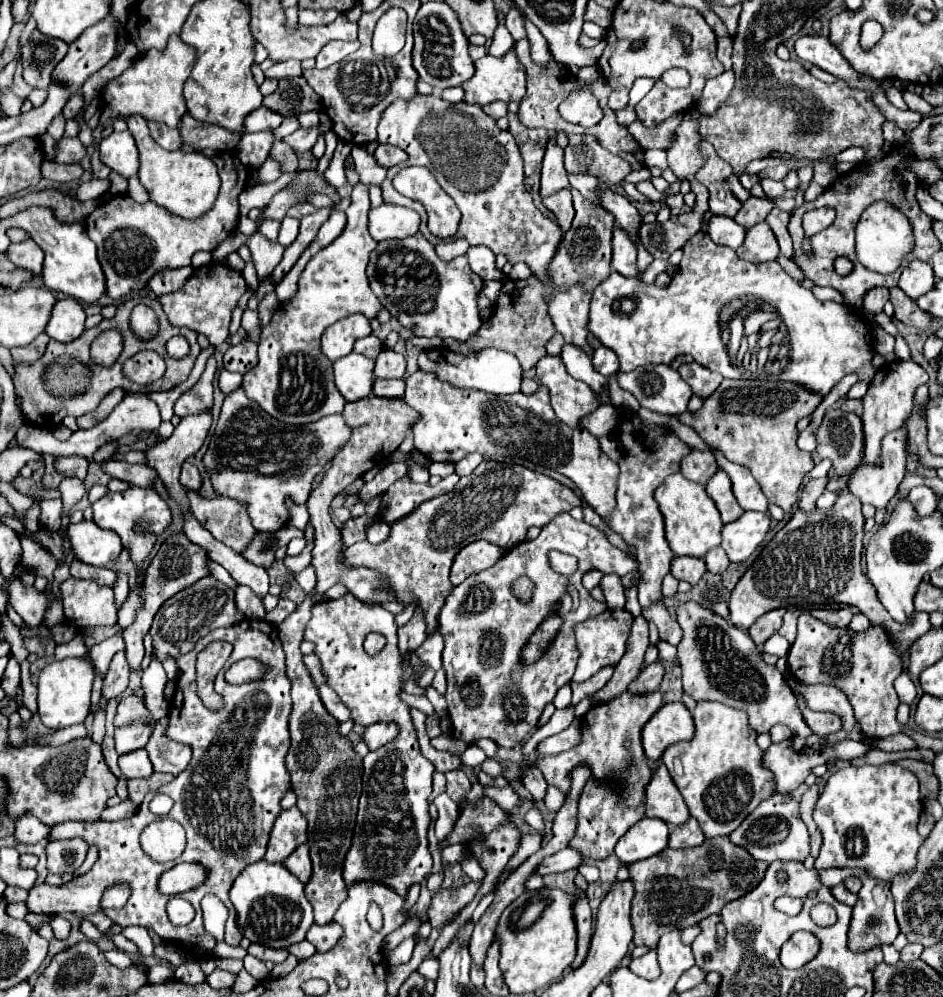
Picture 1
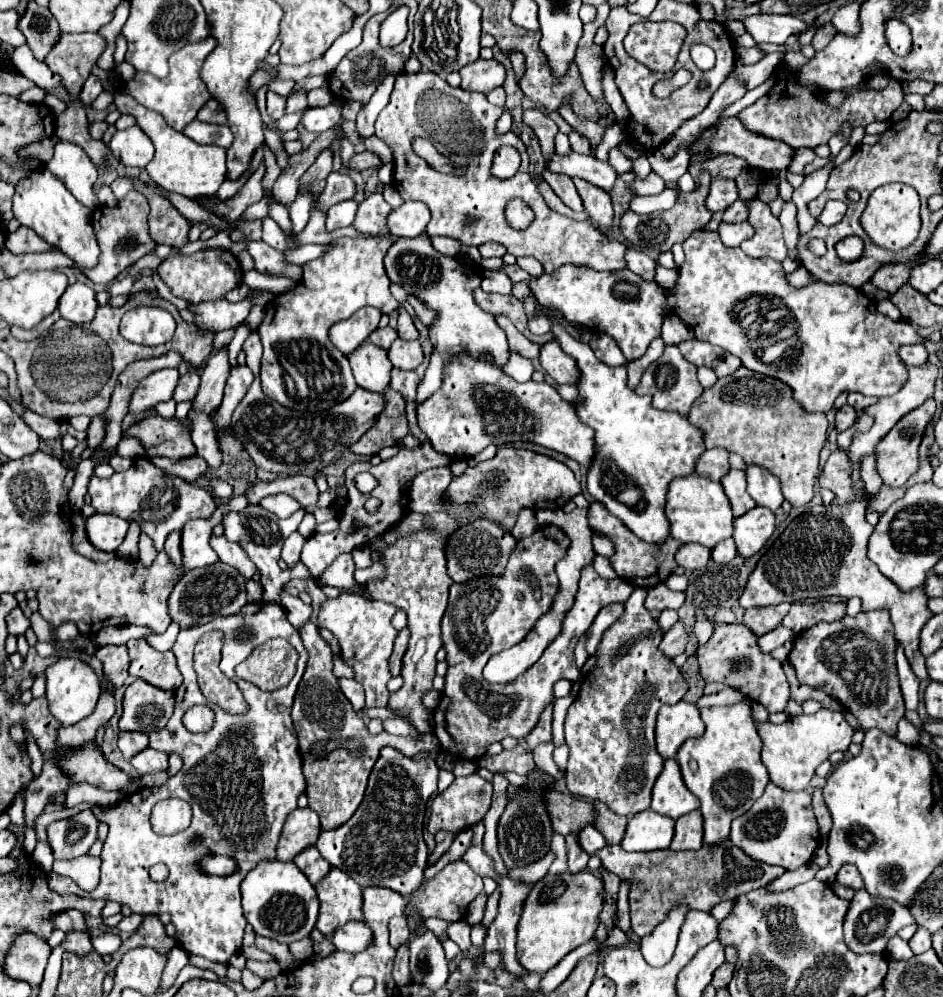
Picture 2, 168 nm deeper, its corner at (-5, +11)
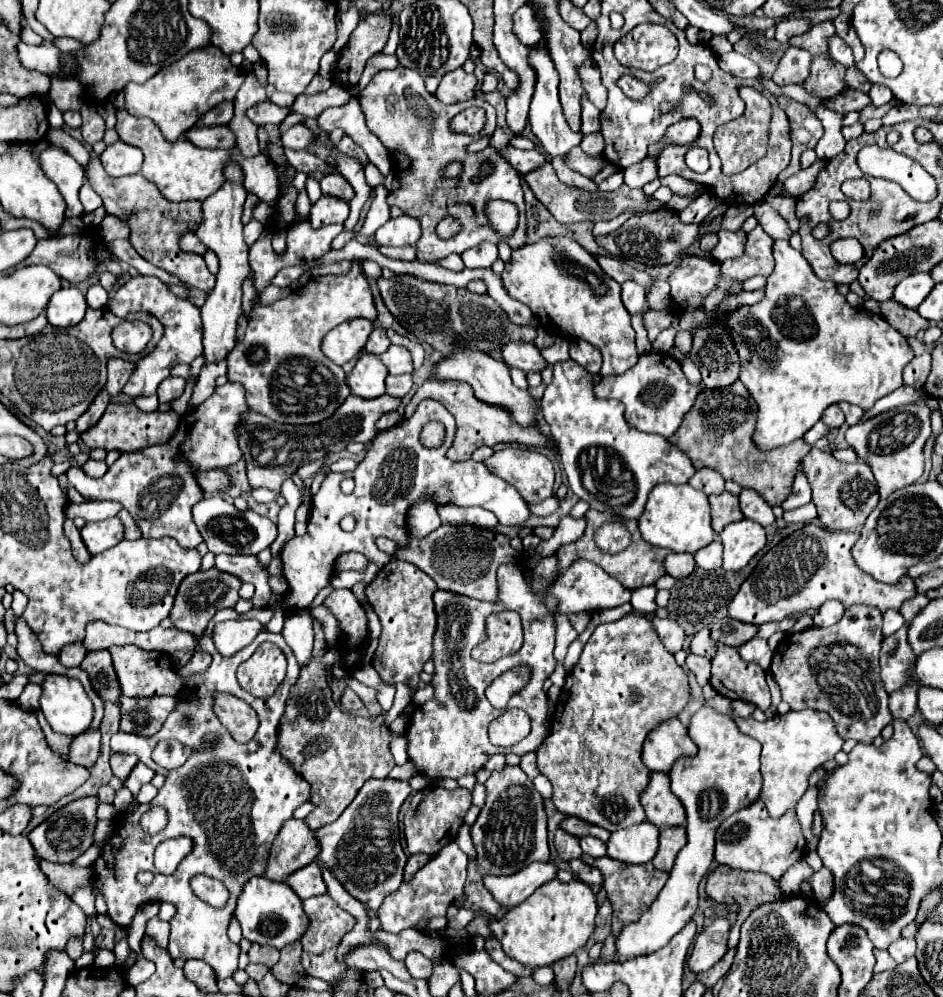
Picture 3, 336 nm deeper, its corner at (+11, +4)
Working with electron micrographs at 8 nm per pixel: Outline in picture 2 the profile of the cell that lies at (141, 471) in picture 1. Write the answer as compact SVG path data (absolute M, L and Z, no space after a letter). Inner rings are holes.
M156 456L156 458L148 458L148 460L154 466L158 466L162 472L174 474L186 482L196 482L208 470L206 460L202 460L200 456L192 456L192 458L184 458L184 460L168 460L168 458Z

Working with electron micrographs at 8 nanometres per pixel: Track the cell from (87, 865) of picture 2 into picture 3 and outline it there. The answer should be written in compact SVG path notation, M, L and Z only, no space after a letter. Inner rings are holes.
M92 845L92 849L88 849L86 853L82 853L76 861L72 861L74 865L78 865L78 867L88 867L88 865L92 865L94 861L96 861L96 857L100 855L100 851L102 851L102 847L100 845Z

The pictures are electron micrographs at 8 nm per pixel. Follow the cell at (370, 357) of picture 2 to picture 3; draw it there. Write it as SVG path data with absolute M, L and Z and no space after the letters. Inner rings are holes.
M364 353L352 373L348 375L348 387L354 395L364 397L364 399L376 399L380 395L384 395L384 379L388 375L386 365L380 361L378 355L370 355Z

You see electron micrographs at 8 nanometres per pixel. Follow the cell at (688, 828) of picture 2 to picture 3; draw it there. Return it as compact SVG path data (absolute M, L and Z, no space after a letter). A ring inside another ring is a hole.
M666 827L660 833L660 847L656 857L652 859L654 867L660 871L672 871L678 851L686 845L686 829L684 827Z

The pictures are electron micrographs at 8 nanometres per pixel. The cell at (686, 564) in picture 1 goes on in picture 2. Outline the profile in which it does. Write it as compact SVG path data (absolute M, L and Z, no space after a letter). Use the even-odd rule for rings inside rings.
M684 544L676 552L676 562L678 566L686 570L698 570L704 568L710 560L710 550L702 544Z

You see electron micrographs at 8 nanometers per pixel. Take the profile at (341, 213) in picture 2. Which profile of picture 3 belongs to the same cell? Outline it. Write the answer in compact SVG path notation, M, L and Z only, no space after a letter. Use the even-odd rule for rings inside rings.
M322 195L312 205L310 225L312 225L312 229L322 229L332 223L344 223L348 219L348 213L350 213L350 205L346 201L342 201L340 197Z

